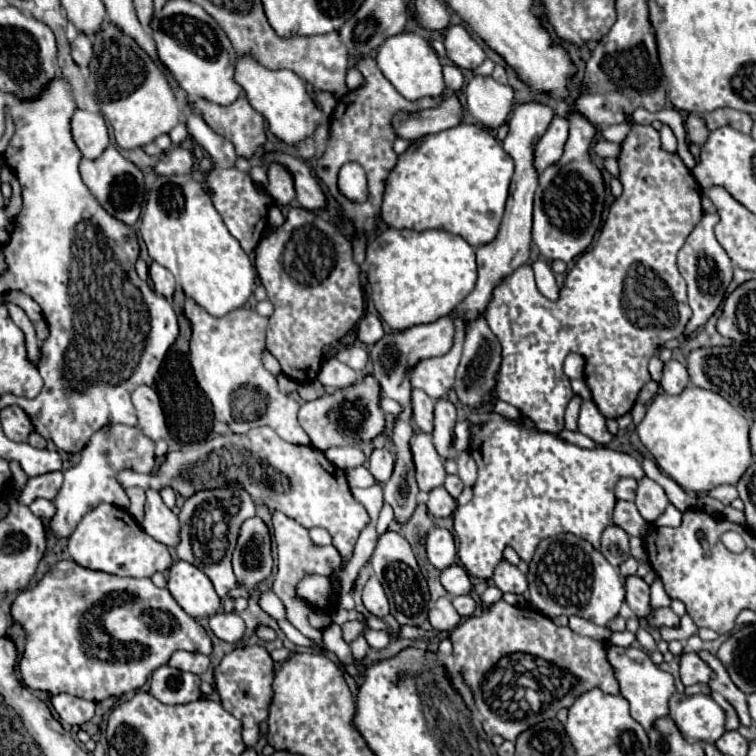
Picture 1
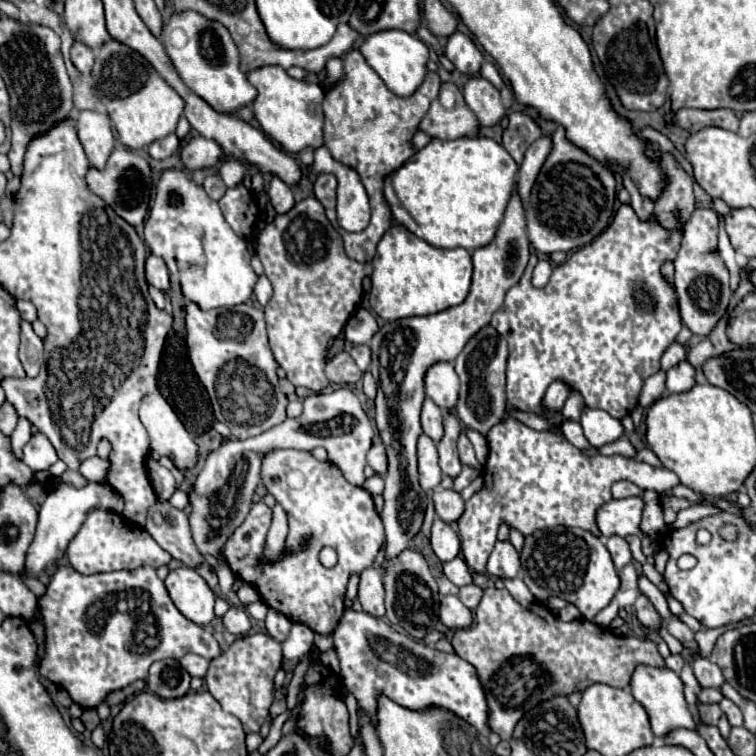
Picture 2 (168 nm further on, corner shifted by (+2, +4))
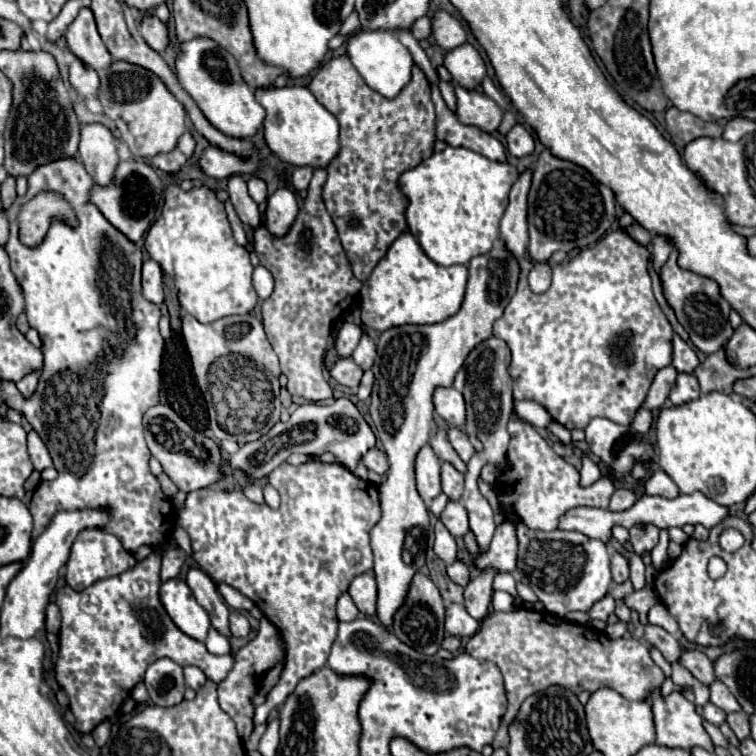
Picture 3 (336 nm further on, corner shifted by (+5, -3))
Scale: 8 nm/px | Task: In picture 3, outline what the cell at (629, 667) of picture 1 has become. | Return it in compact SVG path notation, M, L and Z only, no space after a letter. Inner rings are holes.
M654 688L648 700L654 712L658 746L684 750L690 750L694 746L700 746L704 750L714 748L710 736L702 728L702 718L696 714L694 704L690 704L682 692L674 690L668 696L662 696L660 688Z

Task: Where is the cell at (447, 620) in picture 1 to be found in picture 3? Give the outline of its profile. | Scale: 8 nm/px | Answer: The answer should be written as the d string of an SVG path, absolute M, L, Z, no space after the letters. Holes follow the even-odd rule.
M450 604L446 608L446 632L458 638L470 638L478 630L478 620L474 620L462 604Z

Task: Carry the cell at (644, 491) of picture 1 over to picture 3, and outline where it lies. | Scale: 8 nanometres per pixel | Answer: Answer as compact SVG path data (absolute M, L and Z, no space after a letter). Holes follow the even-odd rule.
M640 524L630 530L630 544L636 554L652 550L658 544L658 528L654 524Z

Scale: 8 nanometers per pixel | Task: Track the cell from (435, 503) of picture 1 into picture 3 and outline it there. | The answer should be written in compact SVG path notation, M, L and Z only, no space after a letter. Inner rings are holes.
M450 500L446 504L446 508L440 514L440 520L442 520L442 524L448 528L448 532L452 536L464 536L470 530L464 506L460 502L456 502L456 500Z

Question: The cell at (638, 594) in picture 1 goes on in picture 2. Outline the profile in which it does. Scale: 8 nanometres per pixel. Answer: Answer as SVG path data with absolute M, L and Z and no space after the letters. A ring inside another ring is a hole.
M639 595L639 599L635 601L635 613L637 613L639 621L651 631L659 631L665 625L665 621L661 619L661 615L655 611L655 607L651 605L651 601L645 595Z

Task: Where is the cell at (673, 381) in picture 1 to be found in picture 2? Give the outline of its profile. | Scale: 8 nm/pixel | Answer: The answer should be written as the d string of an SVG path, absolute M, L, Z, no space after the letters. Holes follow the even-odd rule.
M683 361L677 367L667 371L667 391L669 393L683 393L695 385L695 369L691 363Z

